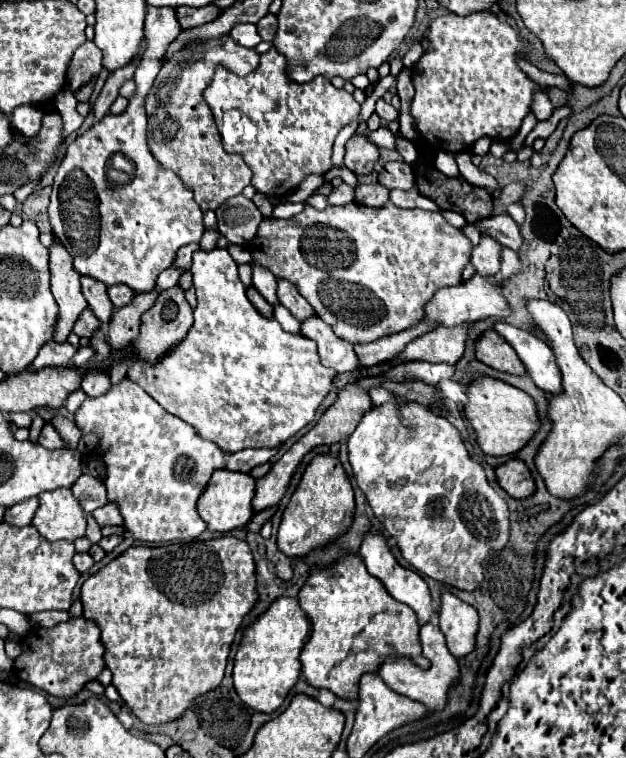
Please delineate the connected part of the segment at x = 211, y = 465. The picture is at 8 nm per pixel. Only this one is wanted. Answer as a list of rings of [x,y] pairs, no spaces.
[[[128,378],[112,384],[104,396],[86,398],[82,406],[74,412],[74,418],[82,434],[94,434],[98,438],[92,454],[98,456],[104,466],[104,486],[108,492],[108,502],[120,508],[120,514],[124,516],[124,530],[130,532],[134,540],[142,542],[198,538],[206,530],[206,522],[196,512],[196,500],[206,488],[212,472],[216,468],[224,468],[224,460],[228,470],[250,472],[254,466],[268,462],[278,452],[278,448],[244,448],[240,452],[228,454],[226,458],[226,454],[216,444],[196,436],[196,430],[190,424],[184,424],[184,420],[168,416],[168,412],[164,412],[164,408],[160,408],[160,404],[152,400],[152,396],[148,396]]]

